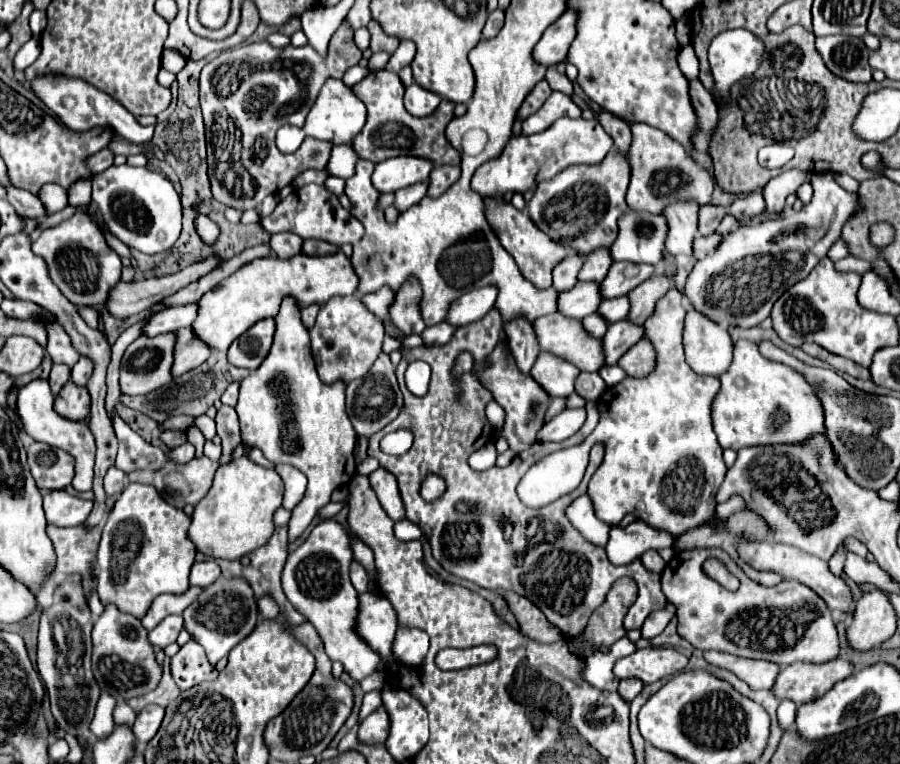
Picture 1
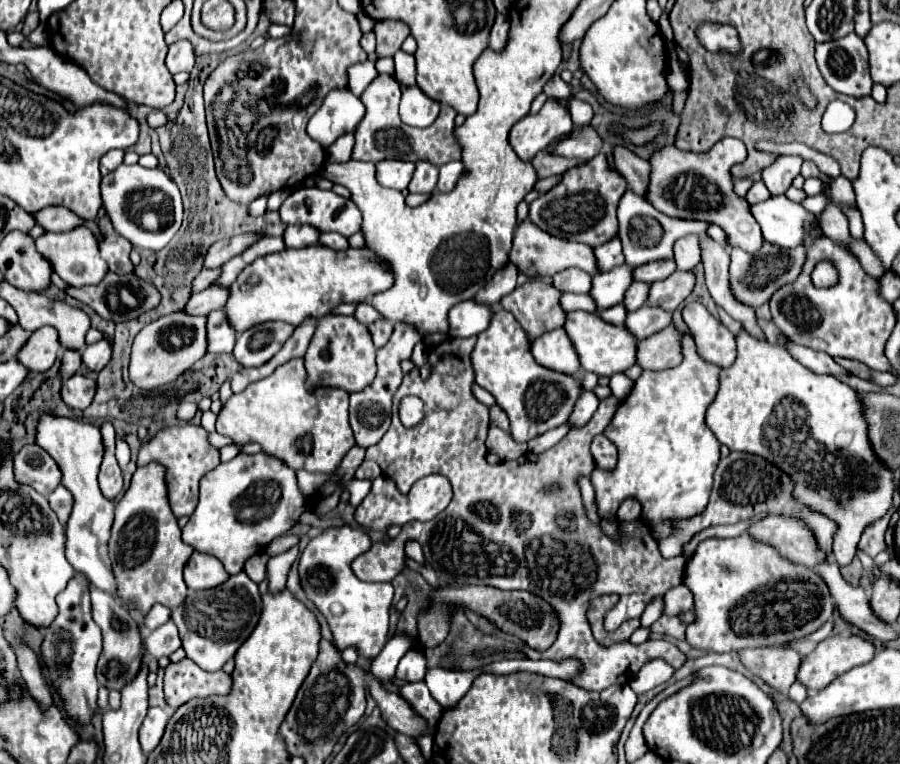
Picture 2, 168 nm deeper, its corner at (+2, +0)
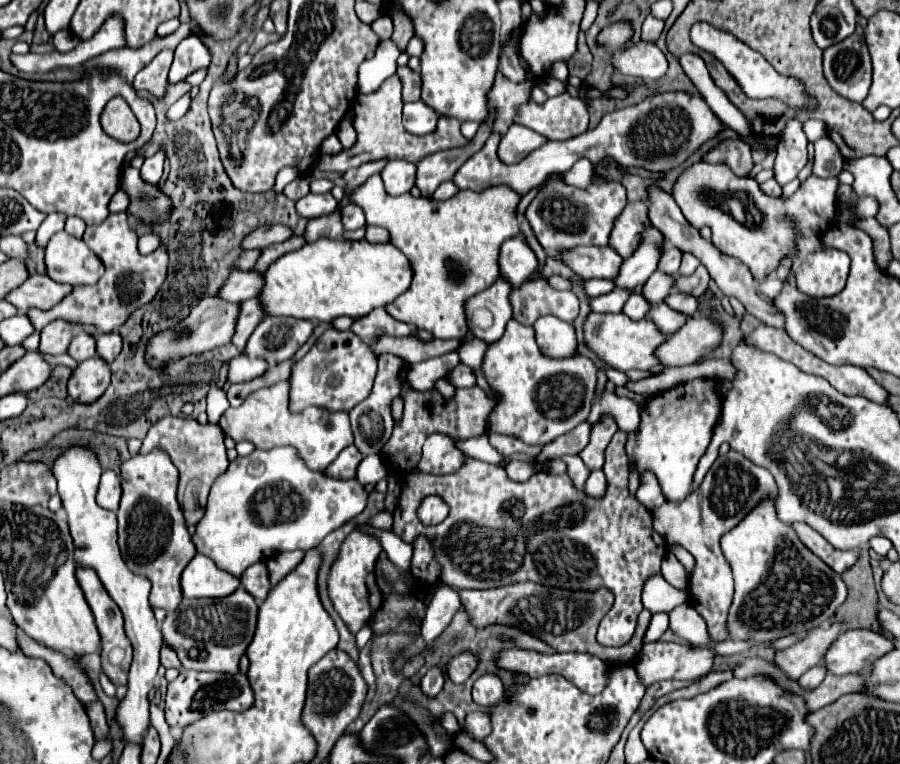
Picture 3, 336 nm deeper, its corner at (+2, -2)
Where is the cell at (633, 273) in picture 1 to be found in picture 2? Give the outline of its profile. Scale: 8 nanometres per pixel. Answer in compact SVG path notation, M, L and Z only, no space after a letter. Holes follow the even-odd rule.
M673 258L657 260L657 262L647 262L647 264L635 268L635 280L657 282L657 280L663 280L663 278L671 276L675 272L675 268L677 268L677 264L675 264Z

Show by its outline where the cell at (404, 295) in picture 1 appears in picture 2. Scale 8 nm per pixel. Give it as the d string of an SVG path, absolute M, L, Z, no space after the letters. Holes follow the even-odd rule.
M403 322L395 324L395 332L389 338L389 342L377 350L377 370L375 380L371 386L367 386L367 390L355 392L351 394L351 406L349 406L349 420L351 420L351 428L355 432L355 440L359 446L369 448L373 444L377 444L383 434L389 430L391 426L391 398L397 392L401 380L403 380L403 370L401 370L401 362L411 358L413 346L419 342L419 330L415 330L415 326L407 326Z

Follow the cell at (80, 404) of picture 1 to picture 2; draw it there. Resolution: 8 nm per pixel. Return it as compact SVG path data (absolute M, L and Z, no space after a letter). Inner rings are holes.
M73 374L71 378L67 378L63 382L61 396L63 396L63 400L65 400L65 404L69 408L83 410L93 402L95 390L97 390L97 382L95 380L87 378L83 374Z

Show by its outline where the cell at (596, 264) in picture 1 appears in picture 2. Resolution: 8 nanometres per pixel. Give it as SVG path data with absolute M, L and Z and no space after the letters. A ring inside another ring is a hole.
M615 236L613 240L601 244L595 248L595 256L599 258L599 270L605 272L605 270L611 270L613 266L619 266L625 262L625 256L623 256L623 248L621 248L621 238Z

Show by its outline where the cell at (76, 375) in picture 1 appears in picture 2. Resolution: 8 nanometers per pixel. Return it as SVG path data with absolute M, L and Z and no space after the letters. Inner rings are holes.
M103 338L103 340L95 342L95 344L89 344L89 346L81 352L81 356L83 356L83 364L85 364L89 370L99 372L99 370L103 370L103 368L107 366L107 362L111 360L111 344Z

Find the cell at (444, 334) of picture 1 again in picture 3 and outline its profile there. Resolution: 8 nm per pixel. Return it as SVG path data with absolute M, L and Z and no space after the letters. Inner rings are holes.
M499 278L491 288L467 300L469 332L475 332L475 336L485 342L499 340L503 336L505 324L511 320L509 292L511 286Z

